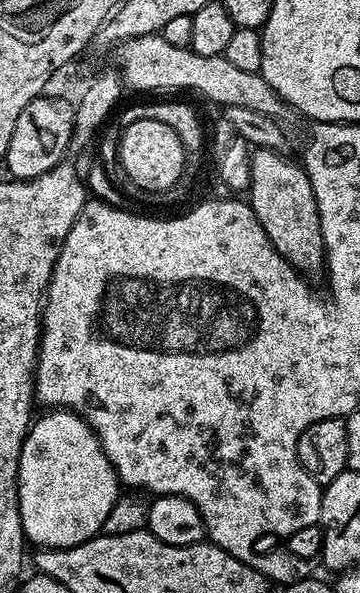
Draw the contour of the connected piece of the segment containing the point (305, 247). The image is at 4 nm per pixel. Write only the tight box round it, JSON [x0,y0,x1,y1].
[247,150,327,275]

